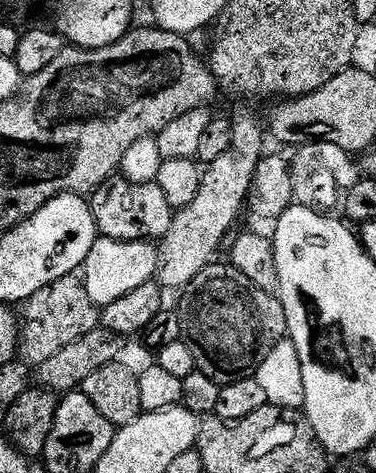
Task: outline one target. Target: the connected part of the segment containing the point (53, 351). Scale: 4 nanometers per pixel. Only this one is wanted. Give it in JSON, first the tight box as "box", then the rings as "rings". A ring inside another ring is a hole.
{"box":[18,276,100,367],"rings":[[[82,276],[62,277],[49,287],[41,287],[41,291],[37,291],[27,301],[22,302],[18,356],[28,366],[38,367],[41,363],[45,363],[45,359],[57,355],[61,347],[77,343],[81,335],[89,335],[89,331],[100,328],[100,325],[100,306],[89,299],[89,291],[83,286]]]}

